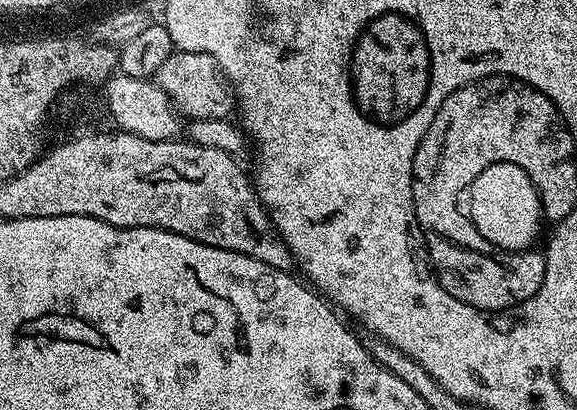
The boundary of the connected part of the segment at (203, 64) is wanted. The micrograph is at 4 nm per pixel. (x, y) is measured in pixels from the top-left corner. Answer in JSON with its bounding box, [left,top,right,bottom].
[154,50,233,119]

